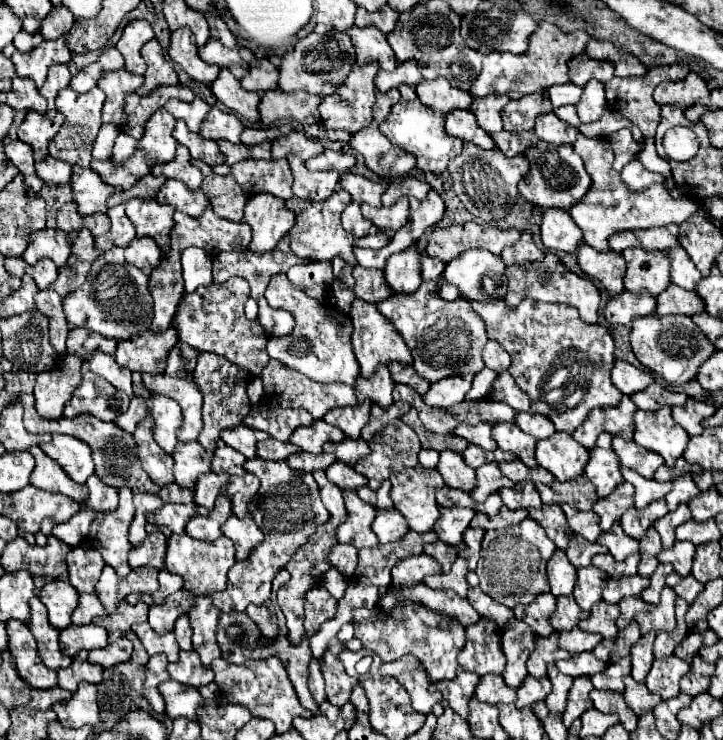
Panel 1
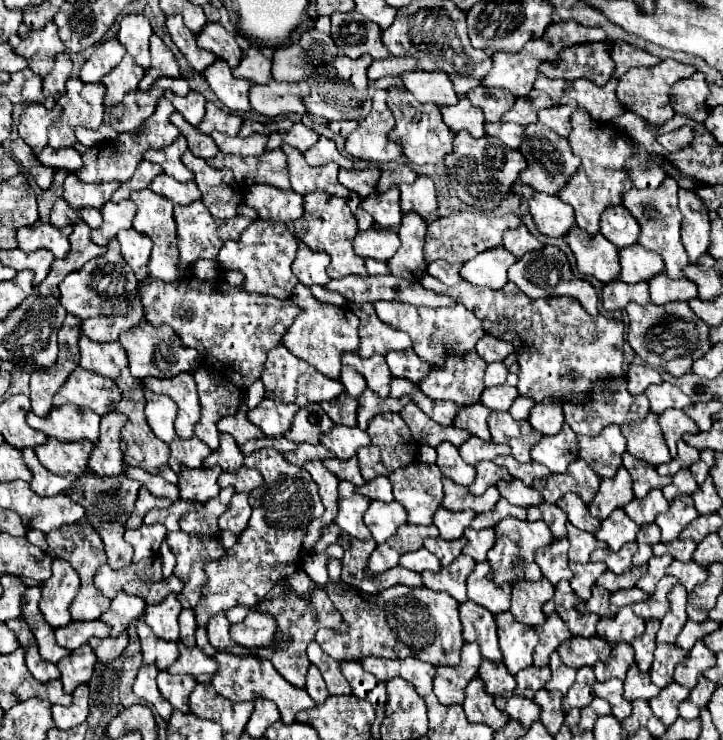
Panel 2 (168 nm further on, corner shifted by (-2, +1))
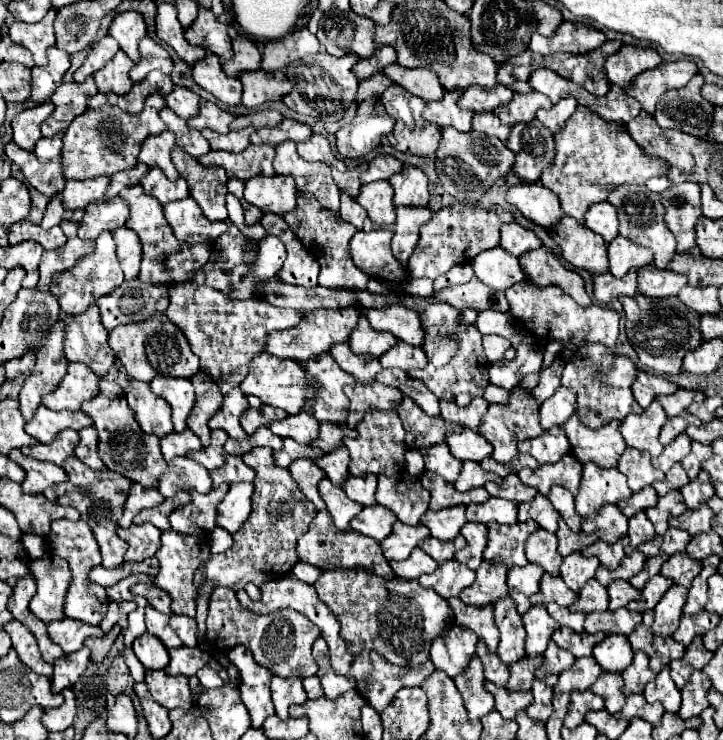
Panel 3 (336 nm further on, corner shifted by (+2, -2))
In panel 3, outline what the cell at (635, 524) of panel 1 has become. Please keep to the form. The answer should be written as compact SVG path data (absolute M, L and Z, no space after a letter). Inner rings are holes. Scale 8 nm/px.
M648 486L648 488L642 488L640 492L632 494L628 500L620 500L618 508L624 512L624 516L632 518L634 514L644 512L646 508L656 506L656 502L658 502L658 494L656 494L656 490L652 486Z

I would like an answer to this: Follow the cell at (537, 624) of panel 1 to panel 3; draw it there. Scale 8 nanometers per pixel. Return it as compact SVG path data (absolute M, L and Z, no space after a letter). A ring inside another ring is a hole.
M528 564L524 568L510 568L508 570L508 596L516 602L518 614L530 610L530 596L540 590L540 580L544 570L536 564Z

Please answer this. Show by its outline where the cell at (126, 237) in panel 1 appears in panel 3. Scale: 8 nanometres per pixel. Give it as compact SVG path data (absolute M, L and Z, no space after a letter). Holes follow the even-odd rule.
M120 196L116 200L104 200L104 202L92 202L86 208L86 216L80 222L78 234L82 240L96 240L104 230L114 232L116 228L122 228L130 216L130 208L126 200Z

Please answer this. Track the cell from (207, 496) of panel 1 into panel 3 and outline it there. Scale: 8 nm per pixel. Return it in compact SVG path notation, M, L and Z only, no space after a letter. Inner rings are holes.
M176 458L168 462L166 472L160 476L158 490L166 498L174 496L180 490L198 490L200 494L208 494L212 490L212 480L202 464L196 464L190 458Z

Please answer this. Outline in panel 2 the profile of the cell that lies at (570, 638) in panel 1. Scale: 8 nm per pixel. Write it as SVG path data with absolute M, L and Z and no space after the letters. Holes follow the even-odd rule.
M556 607L556 613L562 617L562 621L568 625L570 633L576 637L594 637L596 635L596 623L600 617L596 617L594 613L580 613L576 609L564 609L564 607Z

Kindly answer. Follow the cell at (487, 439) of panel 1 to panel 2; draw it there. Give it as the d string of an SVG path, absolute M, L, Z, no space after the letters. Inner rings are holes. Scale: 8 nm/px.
M482 403L462 407L460 413L456 415L454 427L466 429L468 433L472 433L484 441L490 441L490 431L488 431L488 423L486 423L488 415L490 415L490 409Z

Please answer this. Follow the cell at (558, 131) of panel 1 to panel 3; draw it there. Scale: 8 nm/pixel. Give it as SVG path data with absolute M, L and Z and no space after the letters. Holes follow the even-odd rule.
M564 98L560 100L556 106L548 108L548 110L540 110L536 112L536 118L550 130L550 132L560 132L560 128L564 128L564 122L568 120L568 116L576 110L578 102L576 98Z

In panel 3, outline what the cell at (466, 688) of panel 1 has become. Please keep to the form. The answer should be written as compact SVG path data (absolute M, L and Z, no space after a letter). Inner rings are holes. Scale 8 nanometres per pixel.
M452 624L448 636L434 640L430 660L434 662L436 670L442 670L450 678L456 678L466 672L476 650L476 642L478 636L474 632L464 632L462 628L456 628L456 624Z

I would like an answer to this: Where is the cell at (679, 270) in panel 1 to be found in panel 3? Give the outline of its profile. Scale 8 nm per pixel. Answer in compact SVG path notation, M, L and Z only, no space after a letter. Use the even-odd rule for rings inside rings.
M622 184L620 188L616 188L616 192L608 194L608 202L618 210L620 234L640 246L652 248L654 266L660 270L666 270L668 262L676 256L676 238L664 222L666 210L662 206L662 196L650 192L644 184Z

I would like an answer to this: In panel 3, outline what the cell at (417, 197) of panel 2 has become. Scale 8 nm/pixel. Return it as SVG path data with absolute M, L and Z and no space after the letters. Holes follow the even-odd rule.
M404 166L404 172L392 176L394 206L428 206L428 178L416 166Z

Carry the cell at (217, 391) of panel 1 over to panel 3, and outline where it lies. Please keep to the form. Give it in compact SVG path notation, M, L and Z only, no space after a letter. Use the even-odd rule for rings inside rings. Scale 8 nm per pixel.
M198 372L190 380L196 388L196 404L188 416L188 428L200 438L202 446L208 448L210 446L208 420L212 418L212 414L216 414L220 410L224 396L222 396L218 384L206 372Z

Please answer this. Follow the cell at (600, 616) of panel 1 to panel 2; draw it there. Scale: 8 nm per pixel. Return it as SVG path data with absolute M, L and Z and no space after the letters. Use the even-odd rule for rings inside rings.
M594 585L592 587L592 597L586 603L582 603L582 607L588 613L596 613L600 617L608 617L608 615L612 615L610 613L610 601L608 599L610 599L608 589L604 589L600 585Z

